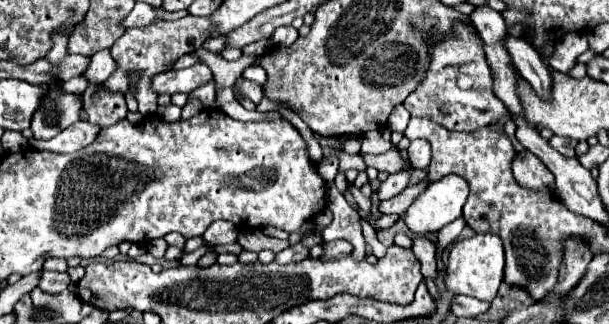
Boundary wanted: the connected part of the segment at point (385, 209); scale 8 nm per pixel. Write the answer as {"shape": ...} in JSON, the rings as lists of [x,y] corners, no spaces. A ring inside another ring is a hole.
{"shape":[[[427,179],[419,185],[413,185],[413,187],[407,187],[405,191],[401,191],[395,199],[389,199],[389,201],[381,201],[379,203],[379,213],[381,215],[389,215],[389,213],[395,213],[395,215],[403,215],[403,211],[407,211],[407,207],[415,201],[415,197],[425,191],[427,187]]]}

